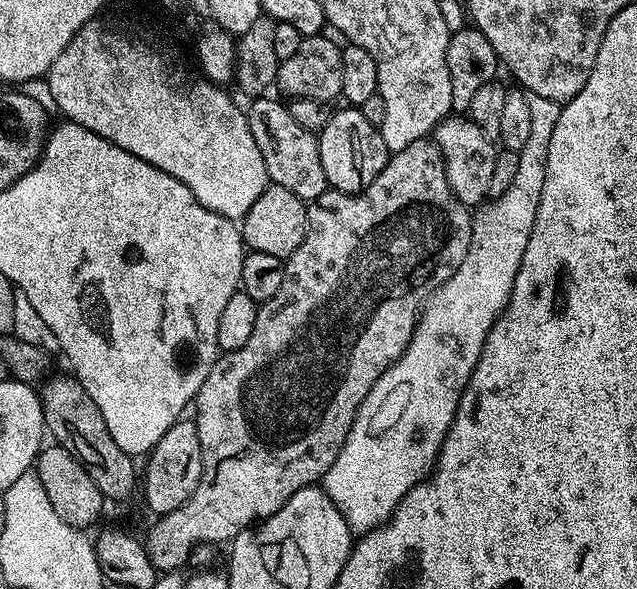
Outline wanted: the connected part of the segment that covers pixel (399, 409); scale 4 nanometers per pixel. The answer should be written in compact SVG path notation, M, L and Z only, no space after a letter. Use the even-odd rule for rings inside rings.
M528 95L531 110L531 136L521 149L519 172L503 196L486 201L476 207L471 228L471 248L463 256L463 264L455 268L453 275L440 286L440 293L428 306L418 338L413 338L409 353L402 352L399 361L393 363L387 372L373 385L367 400L357 409L355 420L349 429L347 440L335 456L335 464L327 468L323 479L325 495L339 508L343 520L355 536L369 534L379 528L395 512L395 508L415 488L433 473L441 446L445 443L447 432L457 415L465 385L471 380L473 369L463 371L465 366L465 346L458 343L462 338L481 338L484 342L491 332L505 305L509 302L515 276L521 267L523 252L527 252L527 240L535 224L535 212L543 194L545 157L551 144L551 132L555 132L555 120L559 120L561 106L543 96Z

